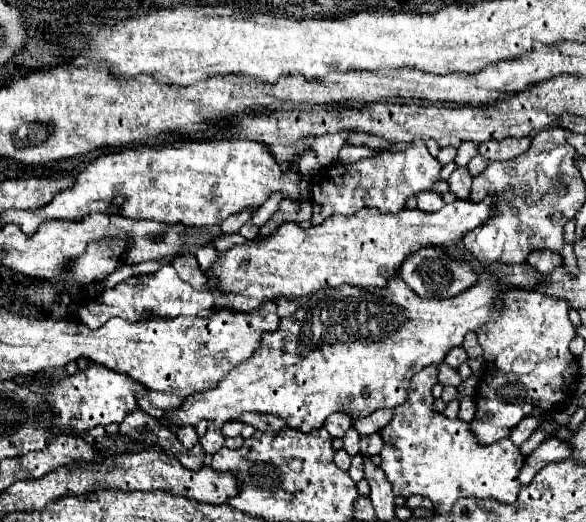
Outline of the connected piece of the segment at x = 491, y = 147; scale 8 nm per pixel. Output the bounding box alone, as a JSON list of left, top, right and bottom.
[480,138,530,160]

